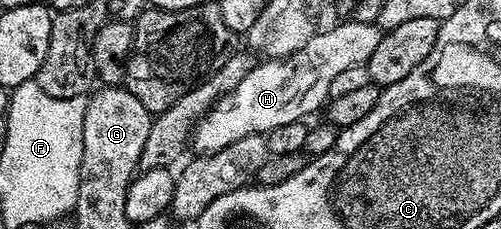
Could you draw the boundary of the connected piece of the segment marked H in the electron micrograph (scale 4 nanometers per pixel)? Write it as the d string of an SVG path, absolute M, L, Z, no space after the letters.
M354 21L336 22L336 27L328 31L320 30L297 53L288 59L268 59L252 66L251 72L225 97L221 97L209 109L209 113L199 123L193 132L194 150L201 155L211 155L214 151L225 149L225 145L233 145L233 141L241 141L241 137L250 135L267 135L279 125L288 125L289 122L306 120L315 110L322 108L329 99L329 85L337 78L337 73L349 69L353 65L364 65L369 57L373 57L373 49L382 41L384 32L376 24L359 24Z

